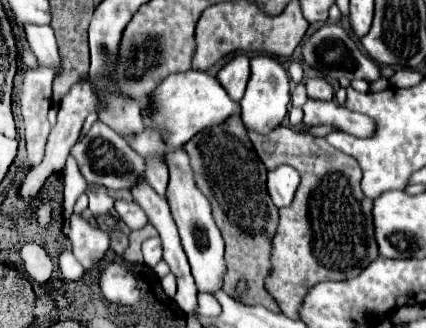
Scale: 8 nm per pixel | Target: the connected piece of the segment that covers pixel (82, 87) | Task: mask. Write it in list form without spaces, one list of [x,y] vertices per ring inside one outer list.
[[[80,80],[76,86],[72,86],[72,90],[68,92],[68,96],[62,100],[62,106],[60,106],[60,112],[58,112],[58,122],[56,126],[52,128],[50,136],[48,136],[48,144],[46,144],[46,154],[44,154],[44,160],[38,164],[38,166],[32,166],[26,173],[26,180],[20,188],[20,194],[26,202],[30,202],[38,190],[42,188],[44,180],[52,174],[52,172],[60,172],[64,168],[64,162],[70,154],[70,148],[76,144],[78,136],[80,136],[80,130],[82,130],[82,124],[86,120],[86,116],[90,112],[96,112],[96,90],[92,88],[92,84],[88,80]]]

